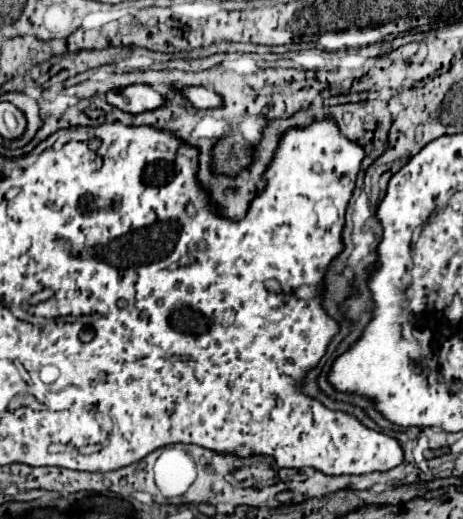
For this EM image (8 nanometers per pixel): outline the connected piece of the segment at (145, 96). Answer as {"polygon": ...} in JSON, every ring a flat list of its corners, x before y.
{"polygon":[[126,86,122,90,112,90,108,92,106,100,128,112,128,114,142,114,142,112,152,112,156,108,162,108,168,100,166,96,162,96,158,90,154,90,152,86]]}

